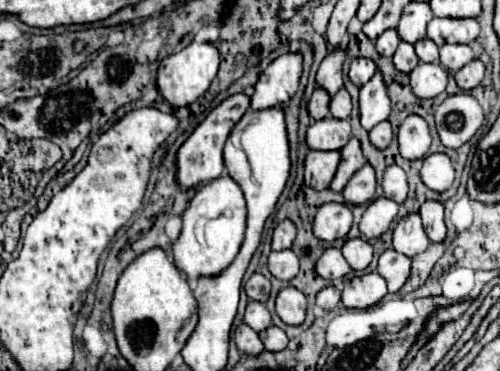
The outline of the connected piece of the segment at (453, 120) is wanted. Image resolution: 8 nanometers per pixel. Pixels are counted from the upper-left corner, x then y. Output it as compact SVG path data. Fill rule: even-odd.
M468 92L448 96L436 110L436 130L448 148L460 148L482 126L484 114L474 96Z

